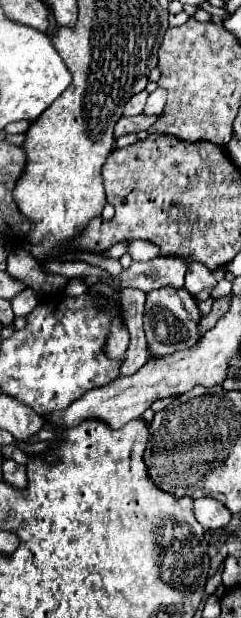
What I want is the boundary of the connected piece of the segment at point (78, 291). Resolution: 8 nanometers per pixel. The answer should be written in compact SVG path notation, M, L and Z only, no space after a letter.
M71 279L67 286L65 289L65 297L78 297L87 290L87 286L82 279Z

